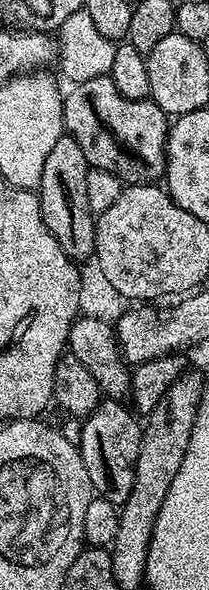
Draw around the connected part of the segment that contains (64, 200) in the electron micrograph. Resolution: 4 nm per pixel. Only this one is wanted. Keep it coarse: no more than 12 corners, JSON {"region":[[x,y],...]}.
{"region":[[69,133],[36,194],[44,225],[75,261],[95,254],[91,165]]}

